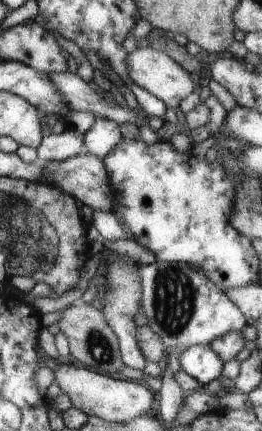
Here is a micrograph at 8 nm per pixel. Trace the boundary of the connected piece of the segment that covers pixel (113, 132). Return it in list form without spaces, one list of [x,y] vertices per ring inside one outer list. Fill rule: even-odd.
[[[96,115],[94,124],[83,134],[83,143],[88,153],[104,158],[122,138],[117,122]]]

